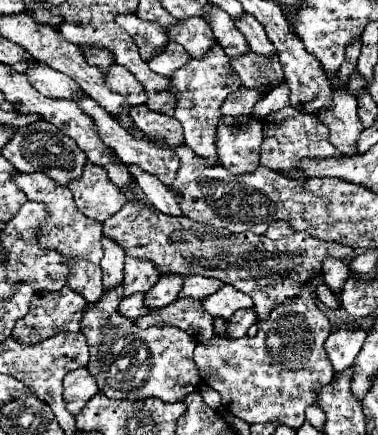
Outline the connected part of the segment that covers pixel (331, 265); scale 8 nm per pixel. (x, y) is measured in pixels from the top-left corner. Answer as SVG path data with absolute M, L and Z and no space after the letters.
M332 255L324 257L324 261L322 261L322 279L334 293L340 291L340 285L344 285L344 277L348 277L348 273L350 273L350 269L348 269L344 259L336 259Z

